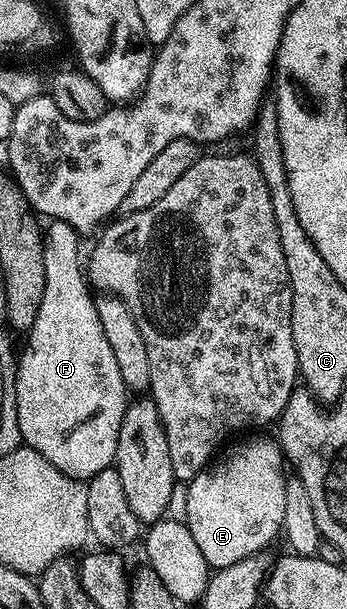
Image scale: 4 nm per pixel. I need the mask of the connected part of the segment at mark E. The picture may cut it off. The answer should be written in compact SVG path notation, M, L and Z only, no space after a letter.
M263 434L251 435L255 436L249 437L248 440L241 441L240 444L233 445L227 453L224 451L210 467L197 473L197 475L187 484L187 519L185 523L187 528L192 532L193 539L197 542L197 547L201 550L201 554L205 556L205 562L207 562L212 569L233 566L233 562L241 562L241 558L256 556L258 552L264 551L264 549L268 547L266 544L269 543L275 535L280 535L283 526L283 519L285 518L285 486L287 480L287 476L285 475L285 472L283 472L283 464L285 468L283 450L279 447L278 439L271 437L270 440L267 436L259 436Z

